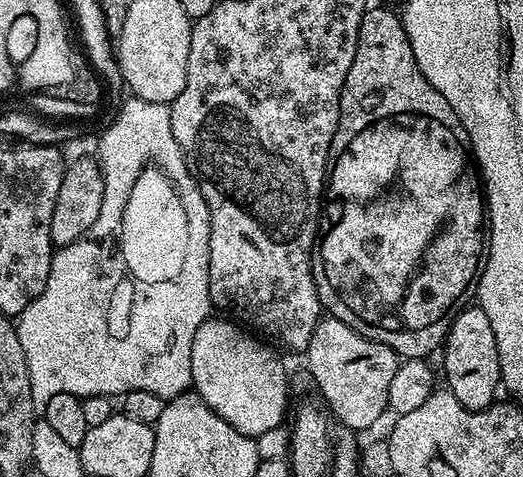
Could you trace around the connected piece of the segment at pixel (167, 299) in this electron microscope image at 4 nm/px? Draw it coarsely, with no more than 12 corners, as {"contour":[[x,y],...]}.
{"contour":[[169,106],[98,143],[100,217],[16,319],[32,401],[169,401],[212,315]]}

